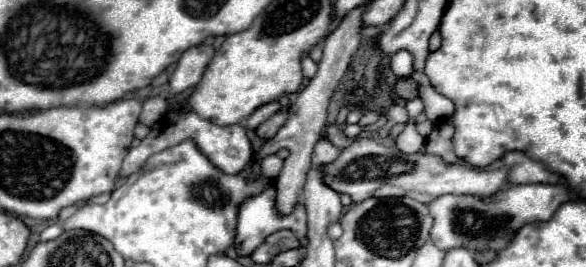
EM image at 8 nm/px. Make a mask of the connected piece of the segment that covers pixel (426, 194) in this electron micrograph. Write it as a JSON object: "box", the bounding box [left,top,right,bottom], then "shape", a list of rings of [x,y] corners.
{"box":[321,139,509,203],"shape":[[[355,139],[341,149],[339,157],[321,167],[323,183],[337,193],[347,193],[353,203],[369,197],[413,197],[421,203],[431,203],[441,195],[479,195],[483,199],[493,197],[497,191],[507,189],[509,167],[479,171],[467,165],[451,165],[431,153],[399,153],[397,147],[385,147],[373,139]]]}

